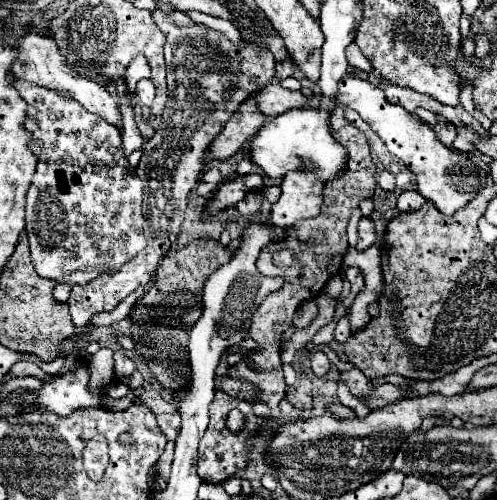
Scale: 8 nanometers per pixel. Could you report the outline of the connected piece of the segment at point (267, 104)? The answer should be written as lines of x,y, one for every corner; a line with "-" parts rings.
277,81
251,93
249,99
257,101
259,113
265,115
267,119
273,119
289,109
305,107
305,95
301,91
289,91
289,89
281,87

